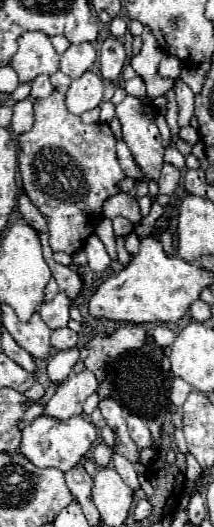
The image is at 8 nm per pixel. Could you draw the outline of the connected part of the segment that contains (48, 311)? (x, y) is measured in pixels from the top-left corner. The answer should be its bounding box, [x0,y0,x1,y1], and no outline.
[39,293,71,329]

